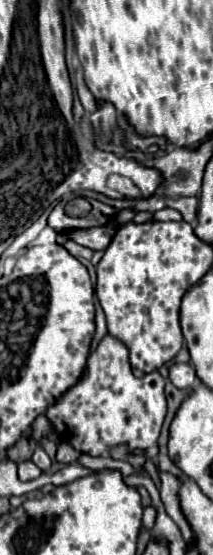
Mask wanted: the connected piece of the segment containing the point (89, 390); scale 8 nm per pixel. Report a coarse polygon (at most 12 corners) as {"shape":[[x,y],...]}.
{"shape":[[105,335],[83,375],[45,411],[97,457],[125,443],[153,459],[165,379],[137,379]]}

